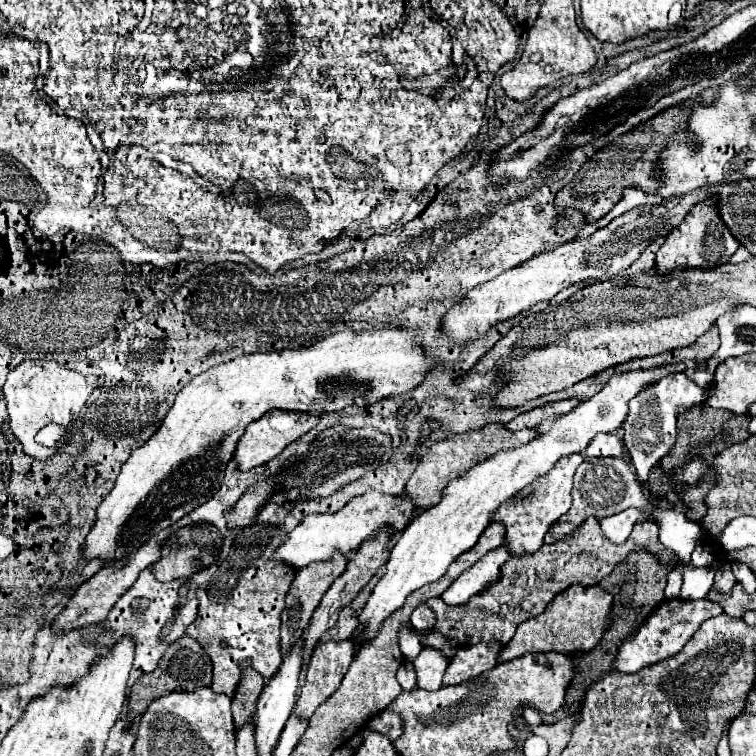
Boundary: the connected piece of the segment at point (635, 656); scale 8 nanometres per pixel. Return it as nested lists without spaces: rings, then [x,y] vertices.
[[[675,598],[675,600],[663,602],[645,620],[645,624],[637,630],[637,634],[621,644],[621,648],[617,652],[617,658],[615,658],[615,668],[619,672],[633,674],[633,672],[639,672],[645,666],[653,666],[653,664],[657,664],[665,658],[675,656],[675,652],[681,652],[681,648],[689,642],[689,638],[699,630],[699,626],[705,620],[709,620],[713,616],[719,616],[719,614],[723,614],[723,608],[715,602],[705,600],[705,598],[703,600],[691,600],[691,602],[683,602],[683,600]]]

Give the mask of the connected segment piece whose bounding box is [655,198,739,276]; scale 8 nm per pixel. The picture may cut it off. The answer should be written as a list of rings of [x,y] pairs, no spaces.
[[[711,198],[709,202],[701,202],[697,204],[681,222],[681,226],[677,226],[665,240],[665,244],[659,248],[657,252],[657,274],[665,276],[673,270],[693,270],[693,268],[701,268],[701,270],[709,270],[709,268],[717,268],[725,262],[729,262],[729,258],[735,254],[735,250],[739,248],[739,242],[733,238],[733,234],[729,234],[727,226],[721,224],[721,216],[717,214],[717,200]]]

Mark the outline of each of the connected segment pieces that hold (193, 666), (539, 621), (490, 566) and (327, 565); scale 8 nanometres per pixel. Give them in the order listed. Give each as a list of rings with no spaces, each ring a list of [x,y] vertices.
[[[181,636],[179,640],[171,642],[169,648],[165,650],[163,658],[159,660],[157,668],[149,674],[147,684],[139,684],[139,680],[133,684],[133,688],[129,692],[129,720],[133,722],[135,716],[143,716],[145,708],[149,708],[149,704],[153,700],[157,700],[159,696],[163,696],[165,692],[175,692],[175,690],[193,692],[201,686],[211,686],[211,682],[213,682],[211,668],[213,668],[211,658],[207,656],[207,652],[201,648],[201,644],[195,638]]]
[[[571,586],[557,594],[543,614],[519,624],[511,642],[505,644],[499,662],[519,658],[529,652],[589,652],[601,640],[605,628],[609,628],[609,608],[613,608],[613,596],[601,586]]]
[[[505,546],[495,548],[485,558],[481,558],[477,564],[473,564],[469,570],[465,570],[445,592],[443,600],[447,604],[467,604],[471,596],[475,596],[485,582],[495,578],[499,574],[499,568],[509,560],[509,552]]]
[[[335,554],[329,562],[315,562],[315,564],[309,564],[301,570],[297,570],[295,574],[295,580],[291,584],[291,590],[287,594],[287,606],[283,610],[283,616],[281,616],[281,654],[285,656],[285,652],[289,652],[289,648],[293,648],[293,644],[297,644],[297,640],[303,638],[303,632],[311,620],[311,614],[315,612],[315,608],[319,606],[323,594],[329,590],[329,586],[333,584],[333,580],[337,576],[341,576],[341,572],[345,570],[347,562],[345,562],[345,556],[343,554]]]

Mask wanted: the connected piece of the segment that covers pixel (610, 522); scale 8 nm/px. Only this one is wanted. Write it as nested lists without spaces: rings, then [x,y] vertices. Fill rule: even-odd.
[[[629,508],[627,512],[619,512],[609,518],[599,520],[599,524],[611,542],[621,544],[621,542],[625,542],[625,538],[629,538],[633,524],[639,522],[639,518],[641,518],[641,512],[637,512],[637,508]]]

